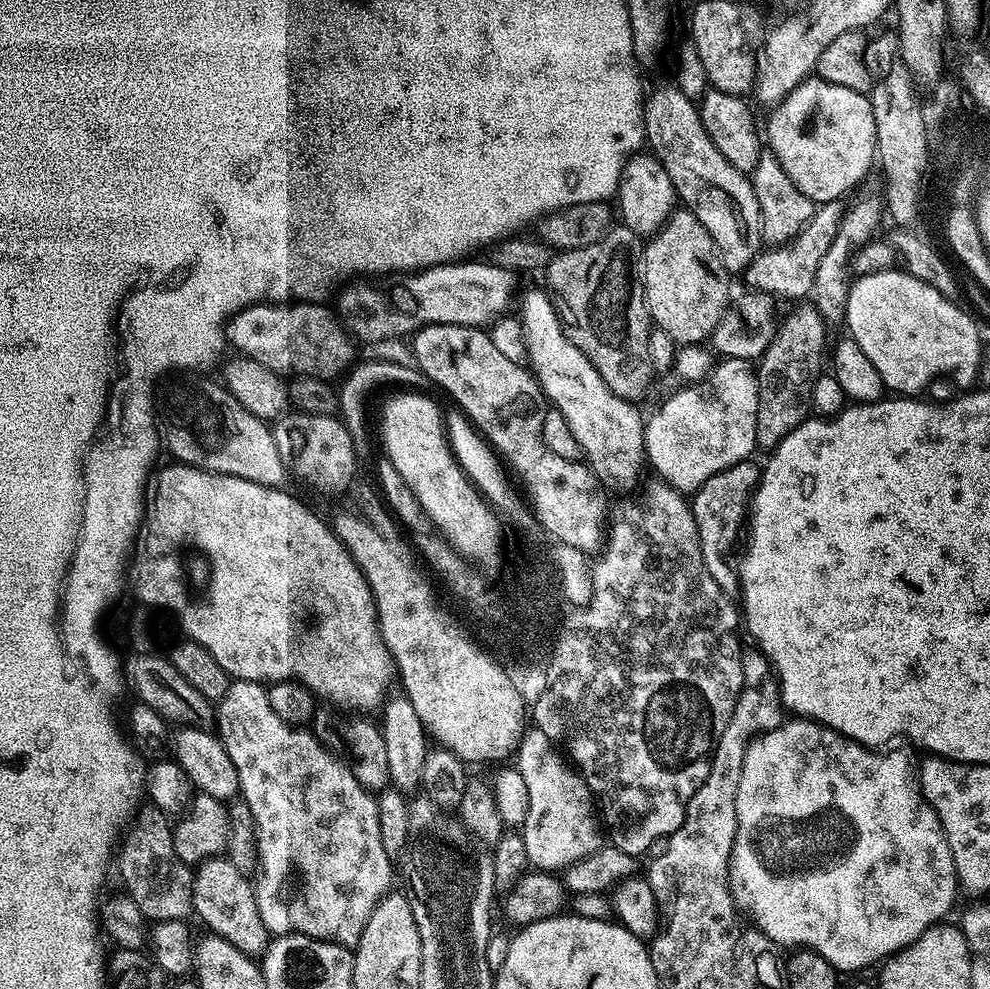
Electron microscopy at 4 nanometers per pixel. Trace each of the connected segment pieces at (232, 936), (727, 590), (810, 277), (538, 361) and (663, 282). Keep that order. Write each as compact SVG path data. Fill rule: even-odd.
M227 858L205 860L195 869L192 878L192 906L195 915L200 915L202 923L213 936L226 938L230 946L234 946L247 956L263 957L270 943L270 933L262 922L262 914L258 914L256 889L253 881L243 872L239 872Z
M751 459L738 462L720 473L714 474L691 497L694 522L698 526L698 538L702 558L706 562L706 570L710 570L710 578L718 582L718 586L727 596L735 597L740 589L740 577L735 563L728 561L732 556L732 547L736 539L746 528L746 521L750 516L752 493L760 483L761 469L752 465Z
M831 200L817 207L815 214L810 218L810 222L806 222L806 226L795 238L788 244L779 246L765 247L756 258L751 266L742 274L742 280L745 280L749 285L749 289L757 292L767 292L776 298L780 296L804 296L807 297L814 286L814 274L818 274L818 266L822 262L822 257L826 254L826 249L829 248L830 242L834 242L834 234L838 234L838 228L844 218L846 211L845 205L840 200Z
M547 291L528 293L520 312L531 371L545 397L564 416L570 432L578 440L588 467L605 489L613 493L635 493L642 484L640 475L644 468L646 470L646 420L643 415L640 417L640 412L636 409L639 407L633 401L623 400L610 391L606 382L602 382L602 374L594 370L590 358L586 358L586 354L582 354L582 350L578 350L574 342L570 342L560 322L560 313L556 311L555 303Z
M677 210L667 224L651 237L642 248L642 279L644 281L644 301L648 304L648 315L659 331L668 335L669 341L677 345L703 345L712 332L720 325L720 320L730 307L728 301L728 280L730 273L720 261L716 244L710 238L706 226L698 222L693 212Z

